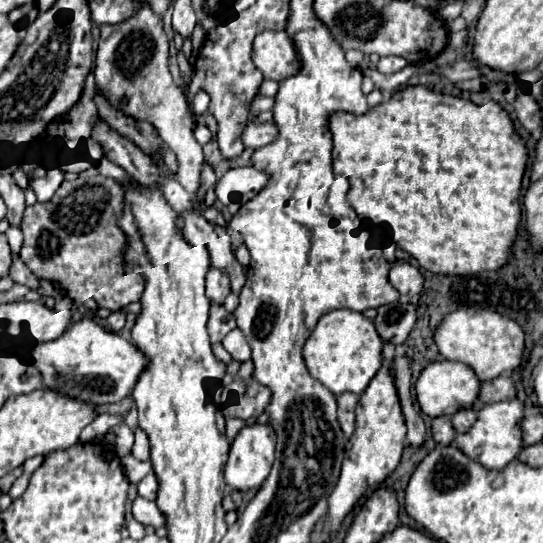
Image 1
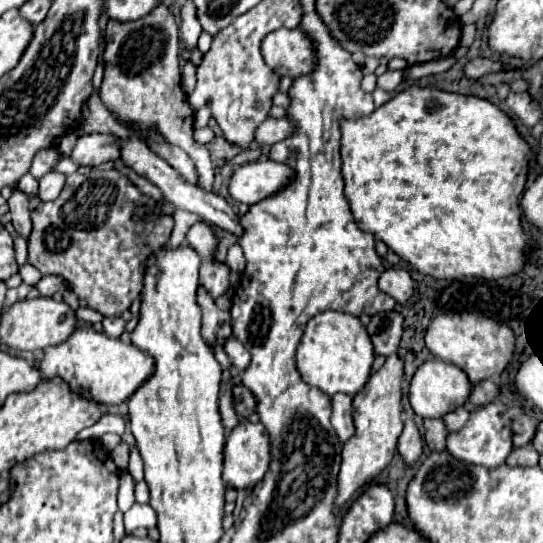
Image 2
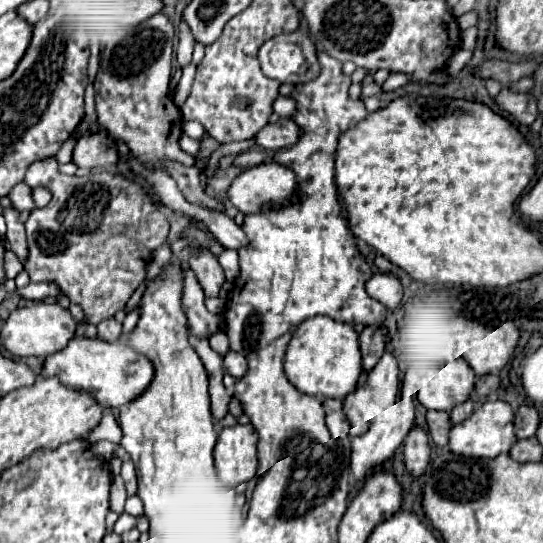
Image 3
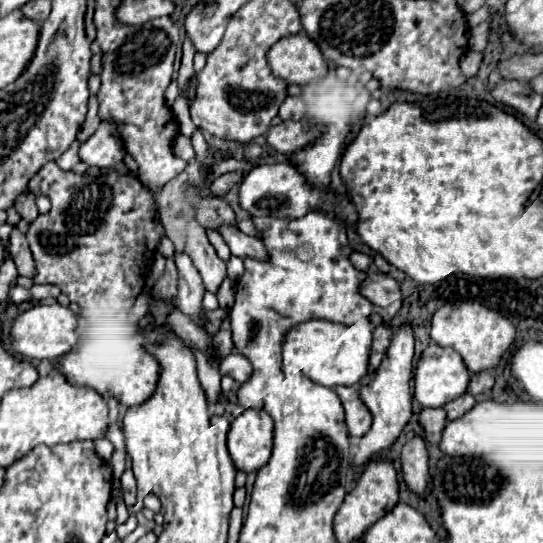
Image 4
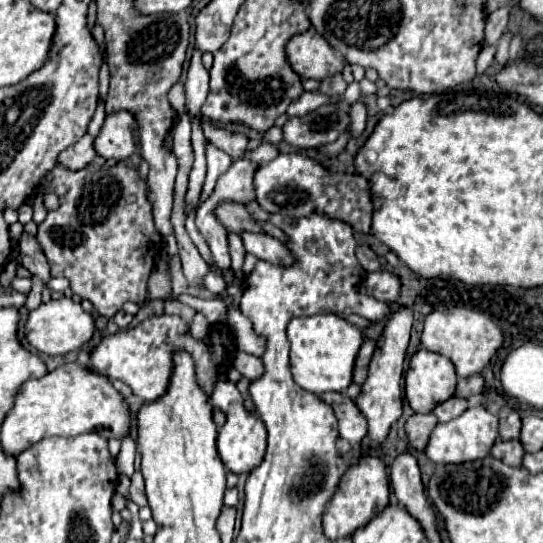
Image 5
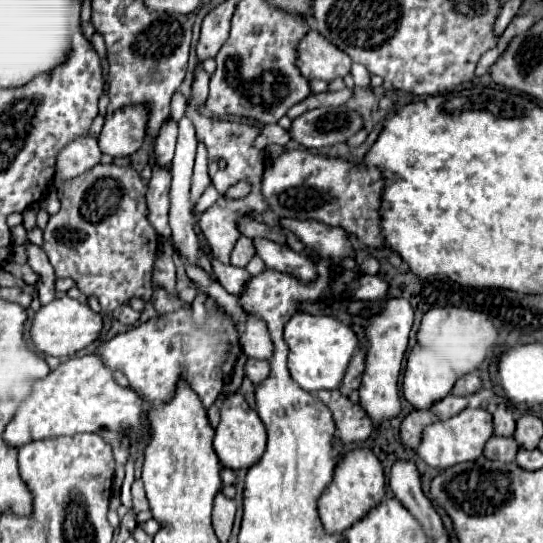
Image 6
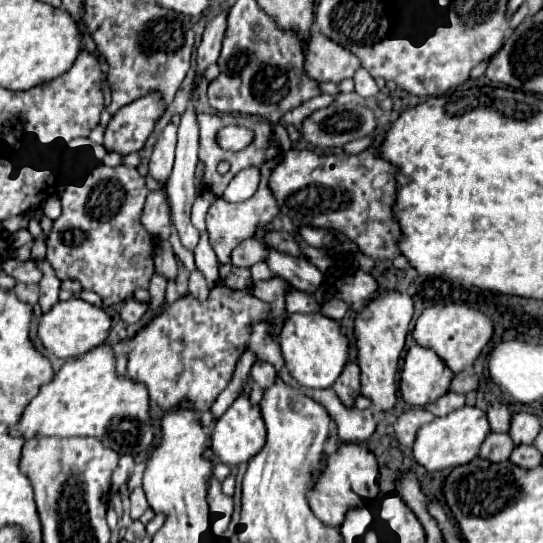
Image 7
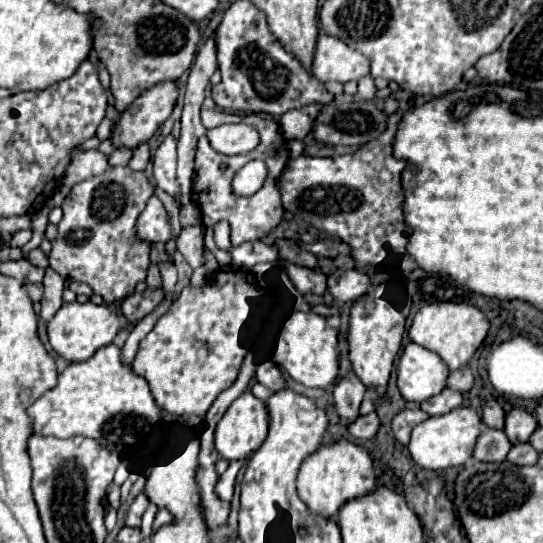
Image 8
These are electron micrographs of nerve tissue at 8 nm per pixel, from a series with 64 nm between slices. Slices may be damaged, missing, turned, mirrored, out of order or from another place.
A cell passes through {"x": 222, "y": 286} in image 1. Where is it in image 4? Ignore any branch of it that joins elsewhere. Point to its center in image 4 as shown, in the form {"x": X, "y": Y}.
{"x": 213, "y": 270}

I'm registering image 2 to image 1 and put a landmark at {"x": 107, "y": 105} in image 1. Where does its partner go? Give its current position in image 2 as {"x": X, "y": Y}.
{"x": 113, "y": 102}

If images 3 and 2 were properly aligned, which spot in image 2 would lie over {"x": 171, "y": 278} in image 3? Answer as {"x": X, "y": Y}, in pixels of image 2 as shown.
{"x": 179, "y": 273}

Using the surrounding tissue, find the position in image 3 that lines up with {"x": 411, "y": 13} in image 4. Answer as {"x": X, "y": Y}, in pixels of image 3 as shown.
{"x": 410, "y": 12}

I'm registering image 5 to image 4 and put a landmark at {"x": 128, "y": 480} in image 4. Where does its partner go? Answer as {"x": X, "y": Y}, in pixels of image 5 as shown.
{"x": 135, "y": 474}

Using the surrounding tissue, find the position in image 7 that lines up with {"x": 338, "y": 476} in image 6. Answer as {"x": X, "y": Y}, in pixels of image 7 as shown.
{"x": 338, "y": 476}

